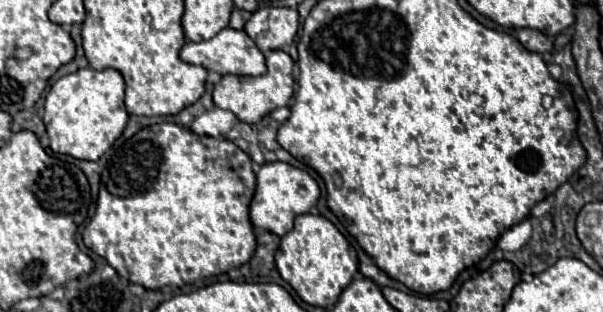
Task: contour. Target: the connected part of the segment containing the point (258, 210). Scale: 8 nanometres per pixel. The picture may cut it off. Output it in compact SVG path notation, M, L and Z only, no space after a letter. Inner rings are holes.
M283 161L265 163L257 171L257 189L255 189L255 197L251 201L251 211L249 211L251 221L255 227L267 229L267 231L283 237L285 233L289 233L293 229L295 217L309 213L317 205L319 197L321 197L321 189L307 171L297 169Z

